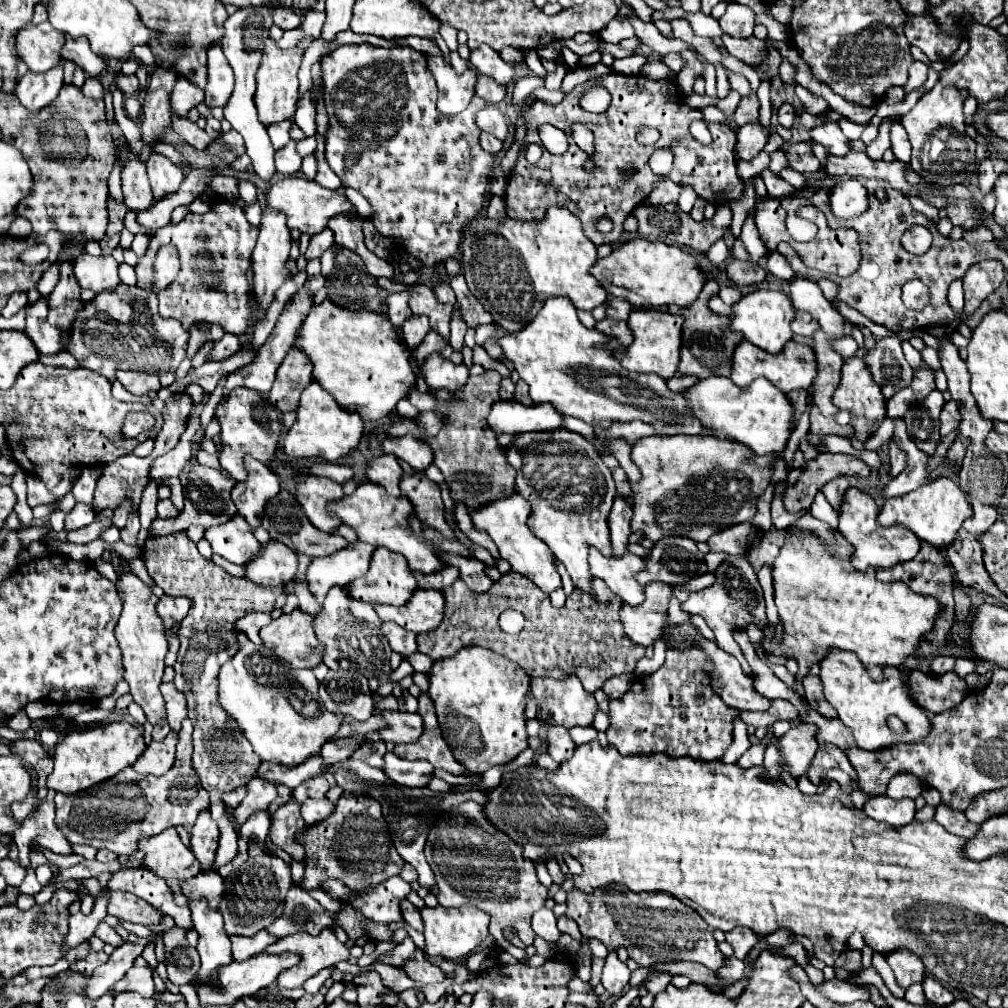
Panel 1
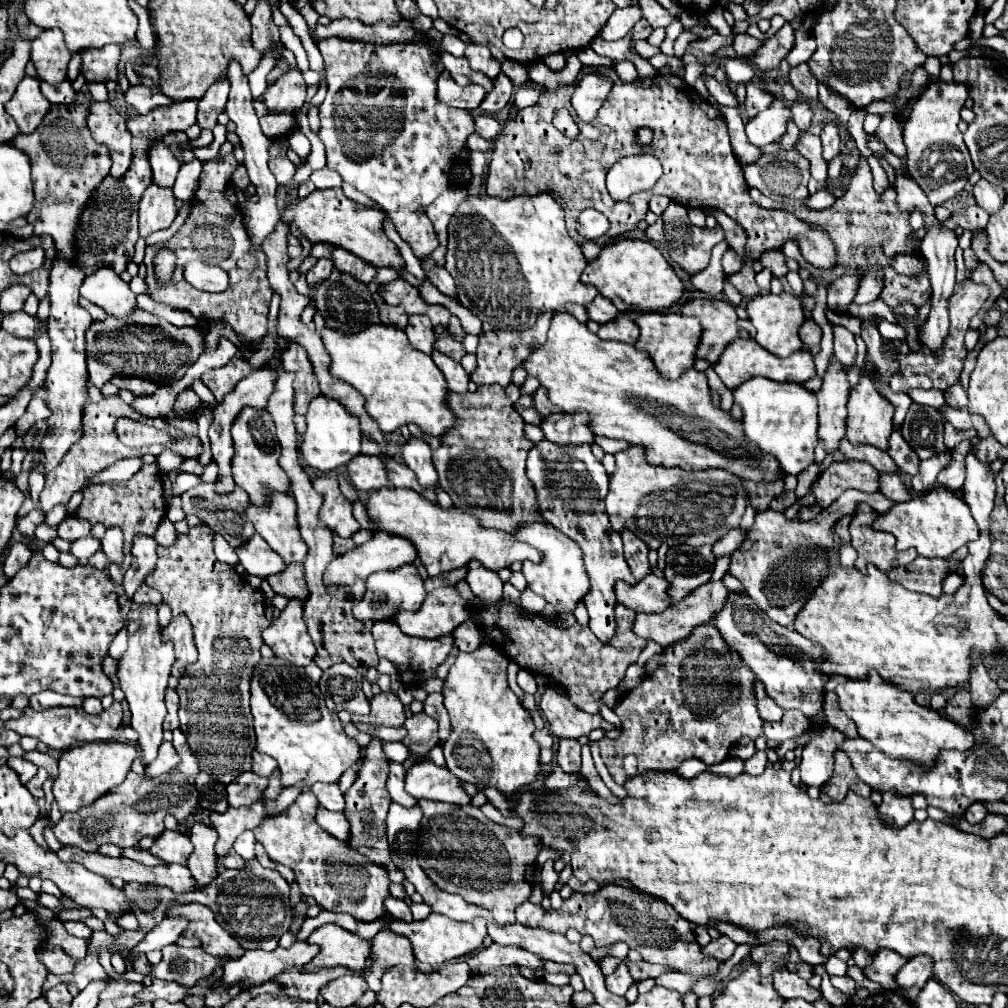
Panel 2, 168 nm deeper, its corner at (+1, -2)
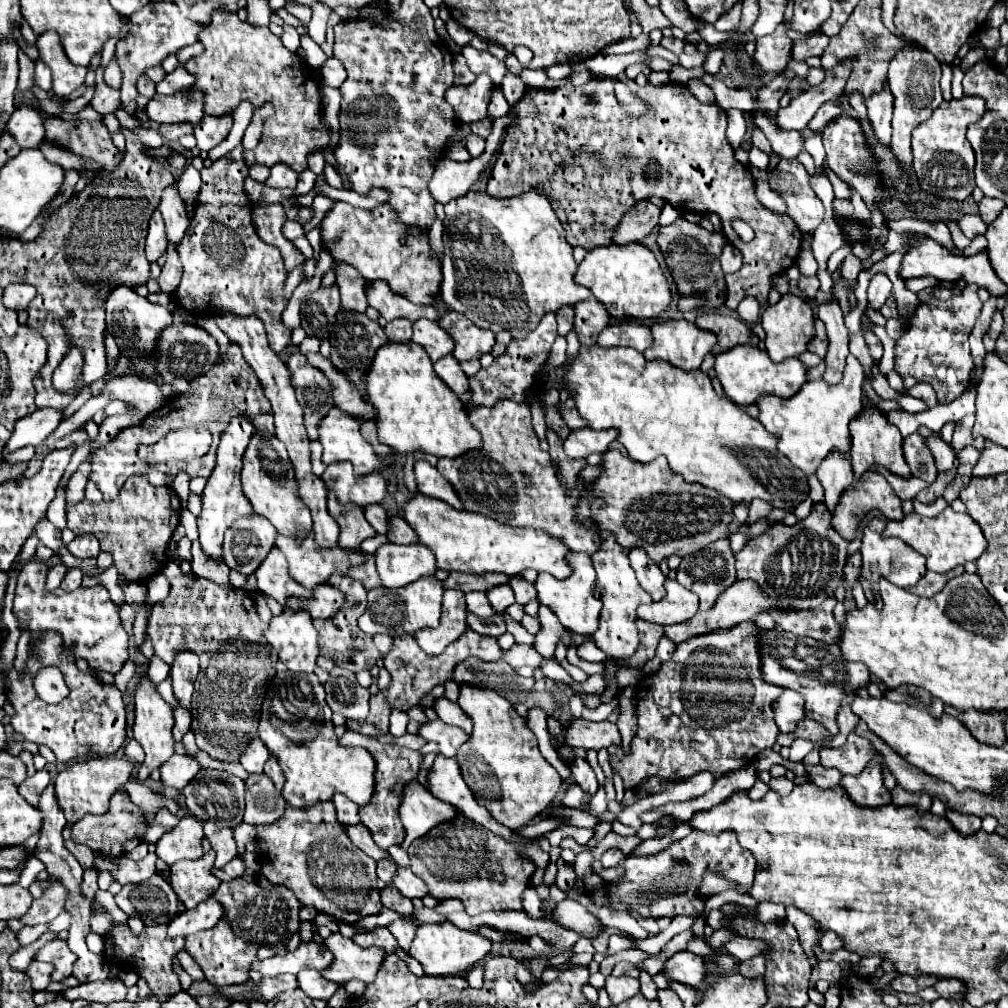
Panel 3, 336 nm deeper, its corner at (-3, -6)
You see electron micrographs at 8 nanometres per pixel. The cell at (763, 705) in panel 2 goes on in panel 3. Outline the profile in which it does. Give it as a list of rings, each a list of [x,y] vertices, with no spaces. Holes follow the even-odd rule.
[[[786,689],[772,703],[772,711],[774,711],[776,725],[778,725],[780,733],[790,733],[790,731],[794,731],[796,723],[800,719],[804,719],[804,715],[802,715],[802,697],[796,691]]]

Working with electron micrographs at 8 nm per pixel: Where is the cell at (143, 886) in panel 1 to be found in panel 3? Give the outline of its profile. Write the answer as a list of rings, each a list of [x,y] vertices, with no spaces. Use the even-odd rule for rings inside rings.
[[[220,919],[212,929],[188,935],[186,937],[186,951],[196,959],[196,963],[202,967],[206,979],[212,985],[224,987],[224,985],[246,983],[250,979],[248,971],[250,971],[250,963],[256,959],[258,947],[254,943],[242,941],[240,937],[234,937],[230,923],[226,923],[226,919]]]

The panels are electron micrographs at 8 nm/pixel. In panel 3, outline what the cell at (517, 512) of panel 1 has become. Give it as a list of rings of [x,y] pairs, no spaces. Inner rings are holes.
[[[568,553],[566,561],[572,569],[570,577],[556,579],[556,577],[546,575],[546,573],[538,575],[538,579],[534,583],[534,587],[538,591],[538,601],[542,605],[550,607],[566,629],[580,633],[580,635],[592,635],[598,629],[598,617],[600,617],[600,609],[602,609],[602,601],[598,597],[594,597],[594,593],[592,593],[592,587],[596,581],[596,571],[592,567],[588,555]]]

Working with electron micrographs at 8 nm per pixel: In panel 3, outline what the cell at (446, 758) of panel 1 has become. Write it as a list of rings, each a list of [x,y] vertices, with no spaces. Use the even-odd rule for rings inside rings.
[[[442,697],[442,699],[436,699],[434,711],[438,713],[438,719],[442,719],[444,723],[456,725],[456,727],[460,727],[466,733],[472,731],[472,723],[470,723],[468,715],[458,707],[458,703],[452,703],[446,697]]]

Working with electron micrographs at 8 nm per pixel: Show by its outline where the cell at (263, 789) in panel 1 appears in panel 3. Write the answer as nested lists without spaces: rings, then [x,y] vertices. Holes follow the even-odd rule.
[[[206,821],[204,835],[210,841],[212,849],[216,851],[216,865],[214,867],[224,867],[228,861],[232,861],[238,855],[232,827],[218,827],[214,821]]]

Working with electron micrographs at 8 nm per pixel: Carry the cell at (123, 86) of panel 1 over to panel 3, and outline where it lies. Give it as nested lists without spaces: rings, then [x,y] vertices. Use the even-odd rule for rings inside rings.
[[[174,93],[174,95],[154,95],[146,105],[146,115],[152,123],[192,123],[196,125],[202,119],[204,107],[200,93]]]

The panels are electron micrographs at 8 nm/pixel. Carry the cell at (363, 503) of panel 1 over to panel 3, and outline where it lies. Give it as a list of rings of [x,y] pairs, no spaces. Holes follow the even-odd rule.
[[[416,493],[412,499],[406,501],[402,515],[404,521],[416,531],[418,539],[436,555],[436,567],[442,571],[500,571],[506,575],[514,575],[524,573],[526,569],[536,569],[546,571],[556,579],[566,579],[566,575],[570,575],[570,567],[566,567],[568,547],[562,547],[558,539],[550,539],[550,535],[546,535],[544,531],[532,527],[526,529],[502,525],[480,513],[458,511],[422,493]]]

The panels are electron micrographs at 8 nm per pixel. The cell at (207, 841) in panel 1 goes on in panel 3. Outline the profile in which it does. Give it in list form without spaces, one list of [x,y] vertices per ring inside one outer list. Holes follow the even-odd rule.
[[[210,849],[204,857],[190,861],[190,863],[176,863],[172,865],[170,885],[176,891],[178,899],[186,903],[186,909],[194,909],[200,901],[208,899],[220,885],[220,879],[212,875],[214,867],[214,851]]]

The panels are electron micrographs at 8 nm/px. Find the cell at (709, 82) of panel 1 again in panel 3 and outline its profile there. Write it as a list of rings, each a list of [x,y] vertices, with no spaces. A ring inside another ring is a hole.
[[[728,109],[728,139],[730,139],[730,145],[736,149],[740,145],[740,141],[744,139],[744,133],[746,133],[746,123],[744,123],[744,117],[742,117],[742,111],[738,109]]]

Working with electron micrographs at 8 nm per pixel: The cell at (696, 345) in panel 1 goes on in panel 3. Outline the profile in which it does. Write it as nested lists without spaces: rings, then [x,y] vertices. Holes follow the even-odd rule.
[[[708,311],[708,313],[698,315],[694,323],[696,323],[700,329],[708,329],[708,331],[716,333],[718,341],[716,341],[716,345],[712,347],[712,353],[714,353],[714,355],[724,353],[724,351],[728,351],[728,349],[732,349],[732,347],[736,347],[736,345],[742,345],[742,343],[758,345],[758,337],[756,337],[756,333],[752,331],[752,327],[750,327],[748,323],[744,323],[742,319],[738,319],[738,317]]]

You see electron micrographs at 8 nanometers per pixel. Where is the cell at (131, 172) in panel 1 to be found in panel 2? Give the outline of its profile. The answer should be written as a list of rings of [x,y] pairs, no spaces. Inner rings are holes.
[[[92,103],[90,115],[86,115],[86,125],[94,135],[96,143],[102,143],[112,157],[110,175],[122,179],[132,163],[132,137],[126,129],[126,119],[108,103]]]

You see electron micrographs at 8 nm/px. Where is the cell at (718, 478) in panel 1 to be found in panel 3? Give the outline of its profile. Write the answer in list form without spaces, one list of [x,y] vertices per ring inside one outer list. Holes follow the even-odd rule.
[[[606,451],[602,465],[604,465],[604,473],[594,481],[594,493],[598,495],[598,499],[594,499],[594,509],[598,511],[598,527],[616,533],[618,543],[622,543],[622,547],[626,549],[636,545],[646,547],[646,553],[650,555],[650,559],[660,561],[662,557],[668,557],[672,553],[684,557],[688,553],[700,551],[712,541],[728,539],[728,529],[734,521],[734,515],[732,515],[734,503],[716,491],[710,491],[704,485],[688,483],[680,475],[674,475],[666,459],[658,457],[656,461],[642,465],[638,461],[628,461],[626,457],[620,455],[620,451]],[[604,499],[608,503],[606,509],[598,507],[598,503],[602,503]]]

